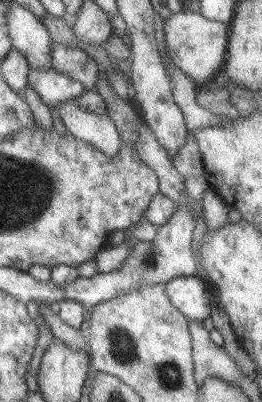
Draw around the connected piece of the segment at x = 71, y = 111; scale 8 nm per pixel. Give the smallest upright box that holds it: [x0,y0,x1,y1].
[50,99,122,156]

